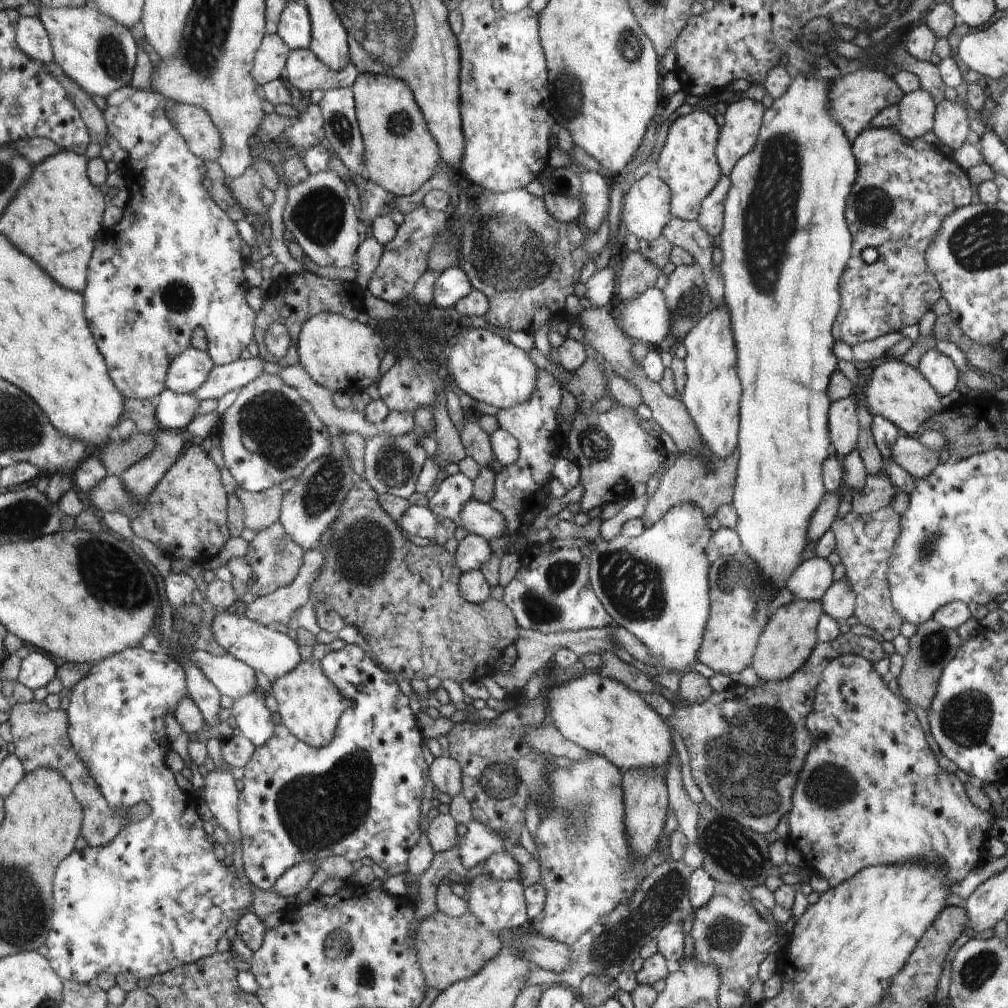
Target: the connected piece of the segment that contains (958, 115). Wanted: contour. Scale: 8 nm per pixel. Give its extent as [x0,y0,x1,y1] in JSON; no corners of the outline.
[931,99,970,150]

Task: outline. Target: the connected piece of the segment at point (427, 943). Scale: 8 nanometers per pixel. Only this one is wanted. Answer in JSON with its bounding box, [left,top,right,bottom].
[414,910,503,991]

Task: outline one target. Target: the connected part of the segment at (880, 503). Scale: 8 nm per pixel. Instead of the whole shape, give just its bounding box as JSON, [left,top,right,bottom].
[851,470,896,515]

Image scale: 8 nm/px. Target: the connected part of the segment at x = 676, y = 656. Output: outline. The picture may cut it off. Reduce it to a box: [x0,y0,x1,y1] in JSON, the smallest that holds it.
[589,503,712,672]

